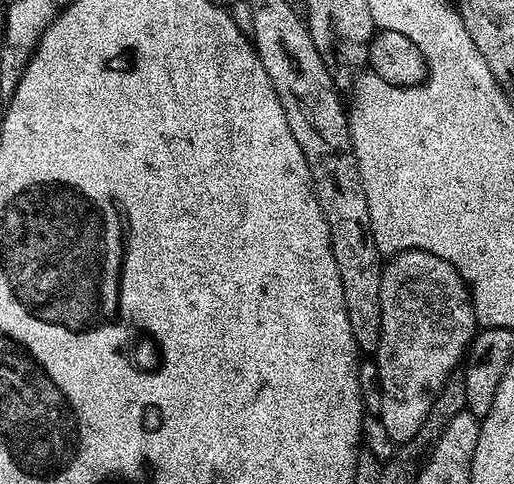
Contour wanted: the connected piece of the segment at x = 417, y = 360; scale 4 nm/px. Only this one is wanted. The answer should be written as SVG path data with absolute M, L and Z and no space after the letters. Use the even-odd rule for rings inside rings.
M403 250L385 260L380 309L382 332L376 358L382 382L382 427L395 444L406 443L428 417L428 409L452 373L459 370L480 324L472 291L461 272L430 251Z

